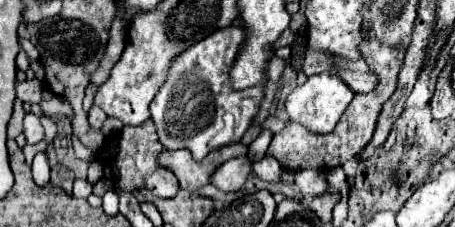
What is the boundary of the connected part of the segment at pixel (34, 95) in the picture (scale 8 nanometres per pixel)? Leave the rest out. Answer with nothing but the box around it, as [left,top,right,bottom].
[16,80,42,104]

